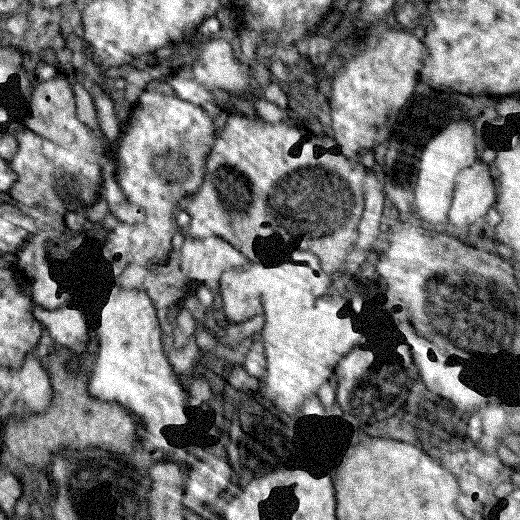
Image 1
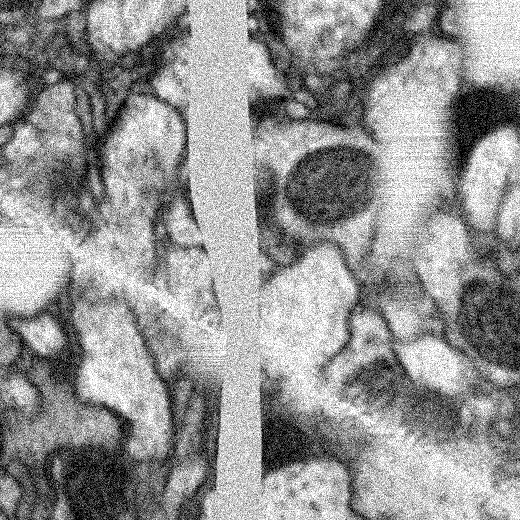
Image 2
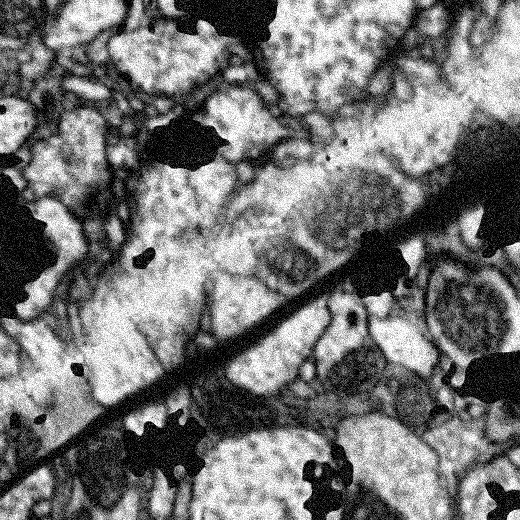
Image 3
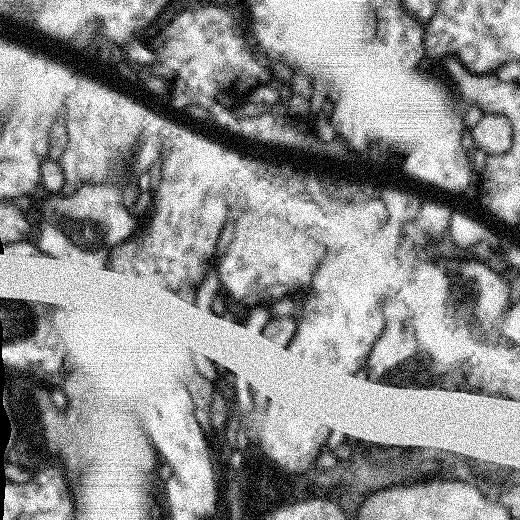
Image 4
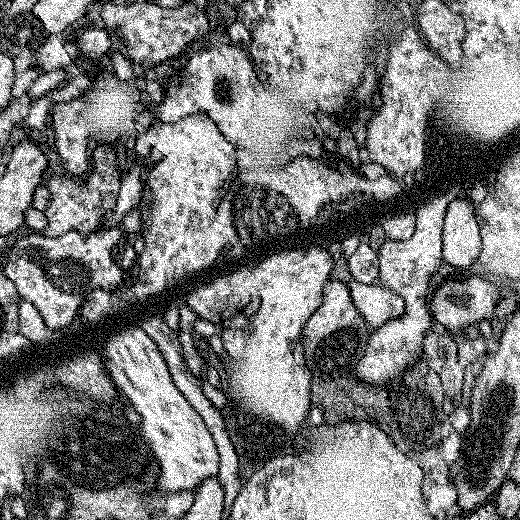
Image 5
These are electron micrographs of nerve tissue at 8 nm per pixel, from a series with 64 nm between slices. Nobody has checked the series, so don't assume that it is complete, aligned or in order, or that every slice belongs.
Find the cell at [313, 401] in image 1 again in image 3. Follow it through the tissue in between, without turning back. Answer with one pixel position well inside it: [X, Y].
[301, 389]

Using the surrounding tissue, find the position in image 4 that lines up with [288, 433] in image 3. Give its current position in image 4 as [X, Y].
[301, 504]

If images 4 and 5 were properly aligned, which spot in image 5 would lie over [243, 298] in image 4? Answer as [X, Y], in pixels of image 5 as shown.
[206, 314]

